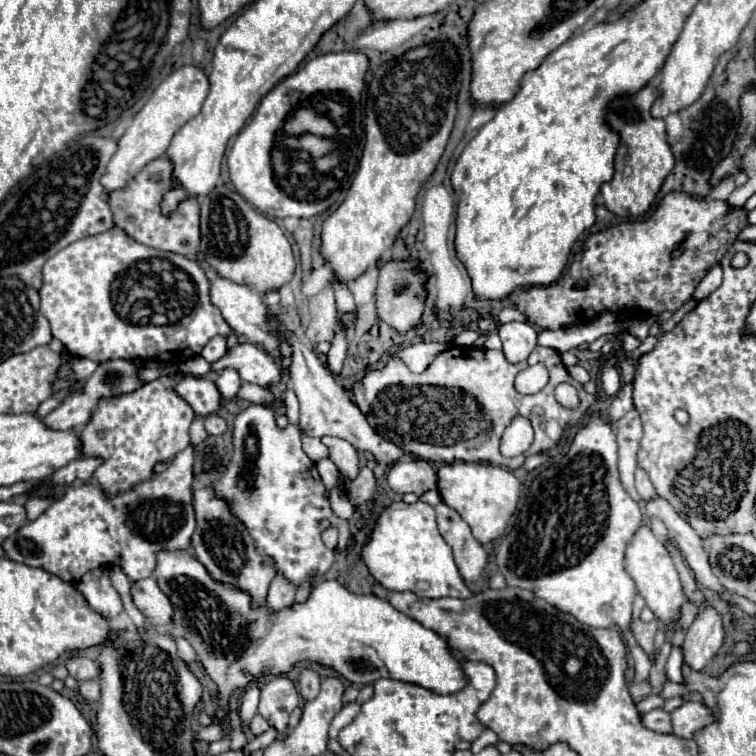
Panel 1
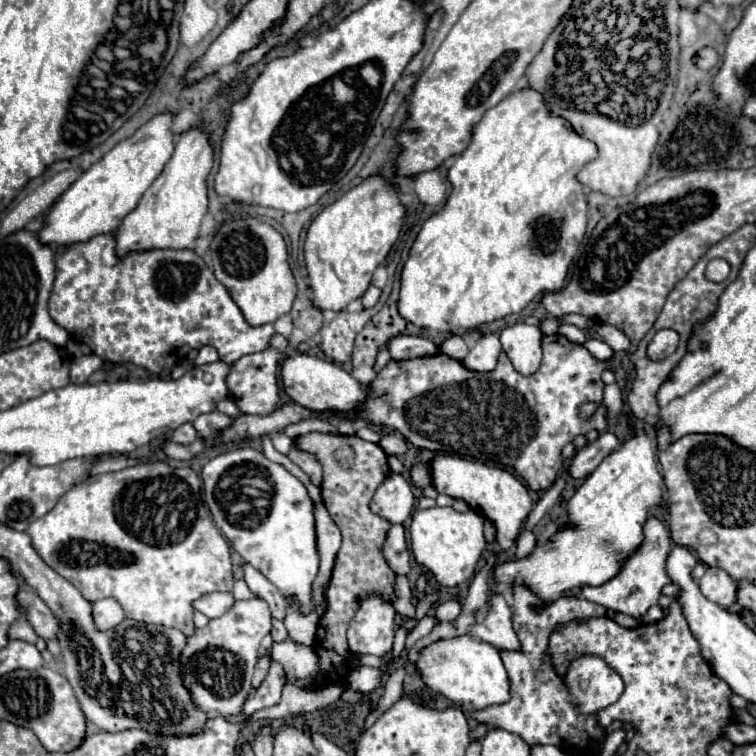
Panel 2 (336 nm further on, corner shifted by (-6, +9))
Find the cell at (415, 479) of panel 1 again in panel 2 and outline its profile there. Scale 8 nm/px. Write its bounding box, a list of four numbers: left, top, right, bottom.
[410,463,432,489]

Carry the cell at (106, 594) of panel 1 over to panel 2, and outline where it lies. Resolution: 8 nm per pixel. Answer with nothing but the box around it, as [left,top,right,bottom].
[94,597,124,631]

